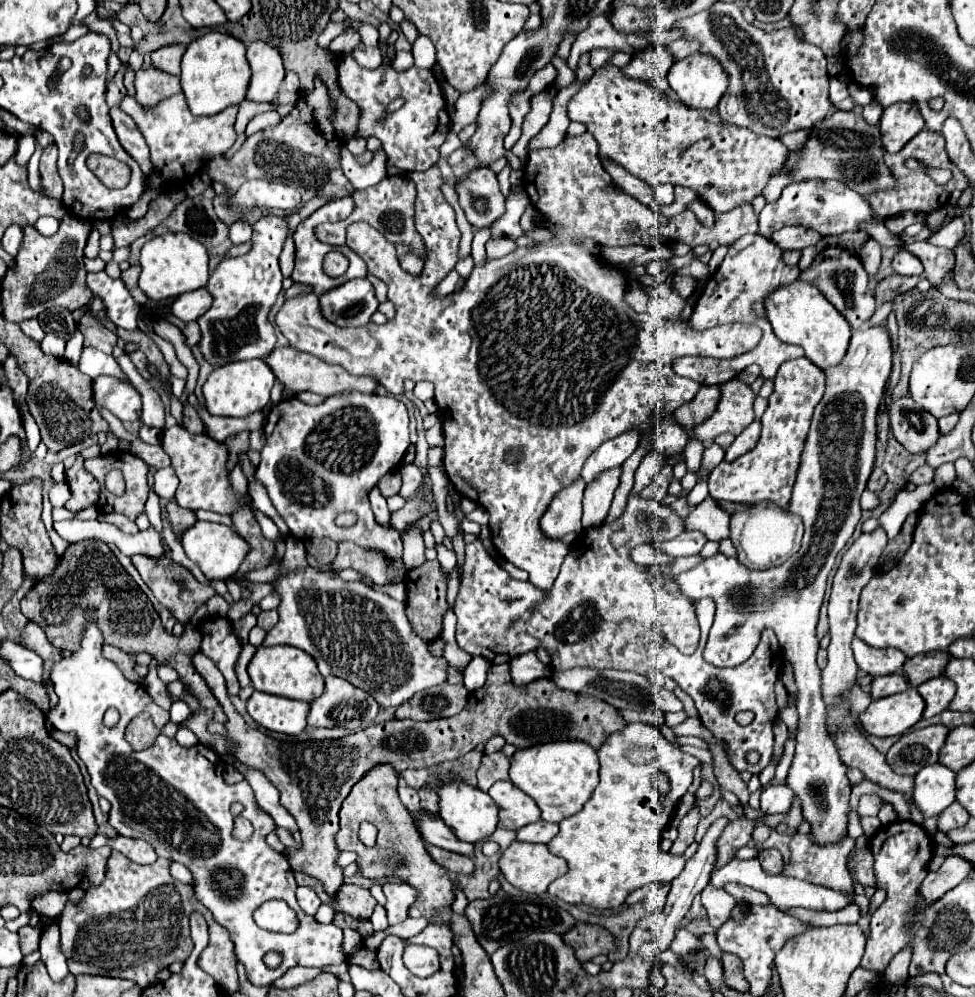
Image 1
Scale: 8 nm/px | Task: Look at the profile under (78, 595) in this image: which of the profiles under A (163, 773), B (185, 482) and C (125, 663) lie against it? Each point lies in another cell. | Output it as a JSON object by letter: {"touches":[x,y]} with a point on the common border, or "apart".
{"A":{"touches":[82,635]},"B":"apart","C":{"touches":[119,648]}}

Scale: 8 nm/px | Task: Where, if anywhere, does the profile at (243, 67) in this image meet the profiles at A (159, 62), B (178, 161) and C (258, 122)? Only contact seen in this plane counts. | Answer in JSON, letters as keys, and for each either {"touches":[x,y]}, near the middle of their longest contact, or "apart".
{"A":{"touches":[181,60]},"B":{"touches":[206,115]},"C":"apart"}

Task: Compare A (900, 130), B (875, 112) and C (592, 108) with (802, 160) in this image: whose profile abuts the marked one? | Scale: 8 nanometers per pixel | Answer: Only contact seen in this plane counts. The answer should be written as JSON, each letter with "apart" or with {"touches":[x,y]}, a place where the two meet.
{"A":{"touches":[881,138]},"B":{"touches":[866,120]},"C":{"touches":[776,173]}}

